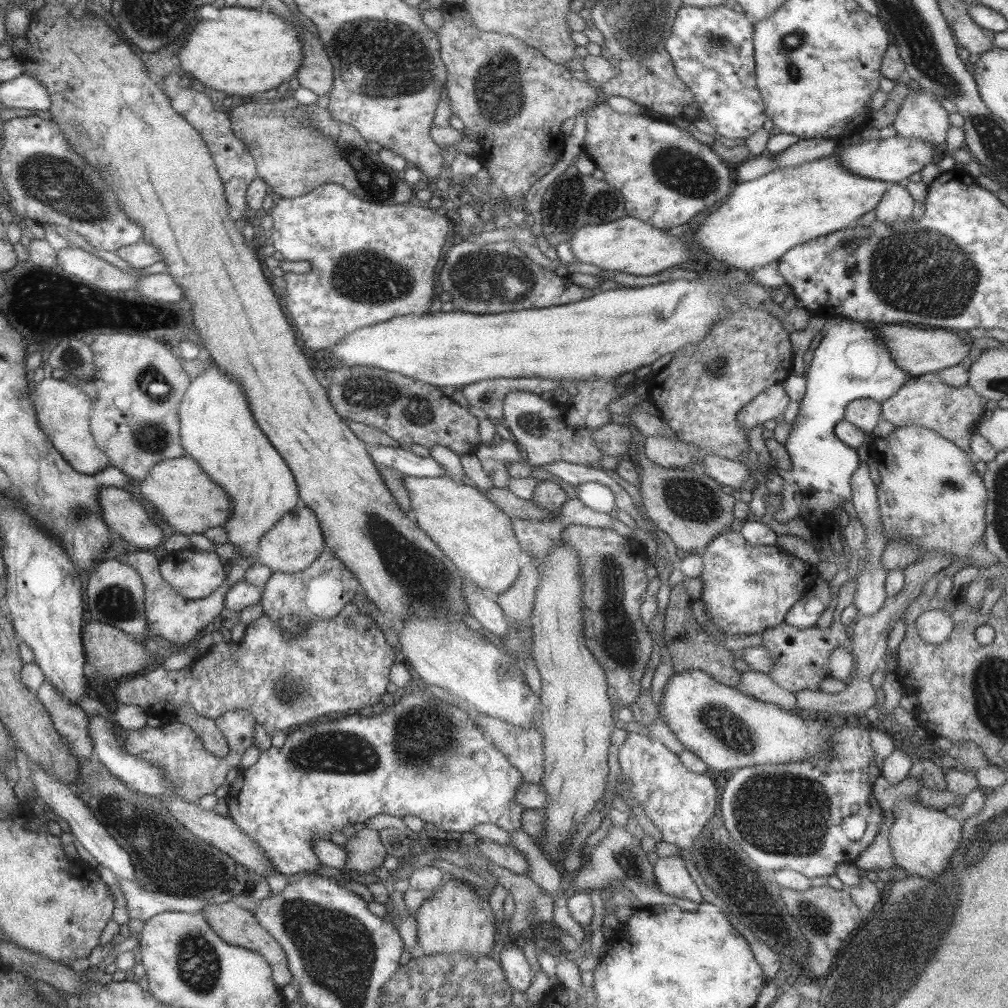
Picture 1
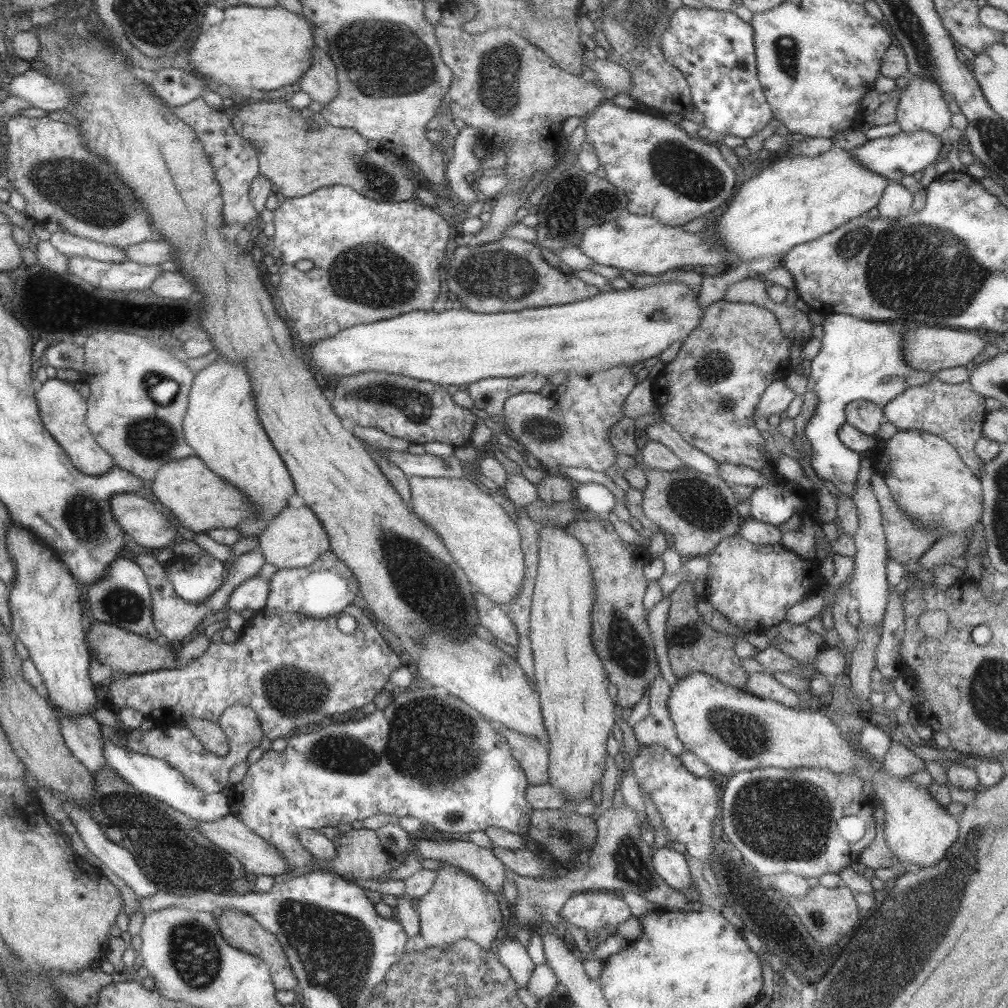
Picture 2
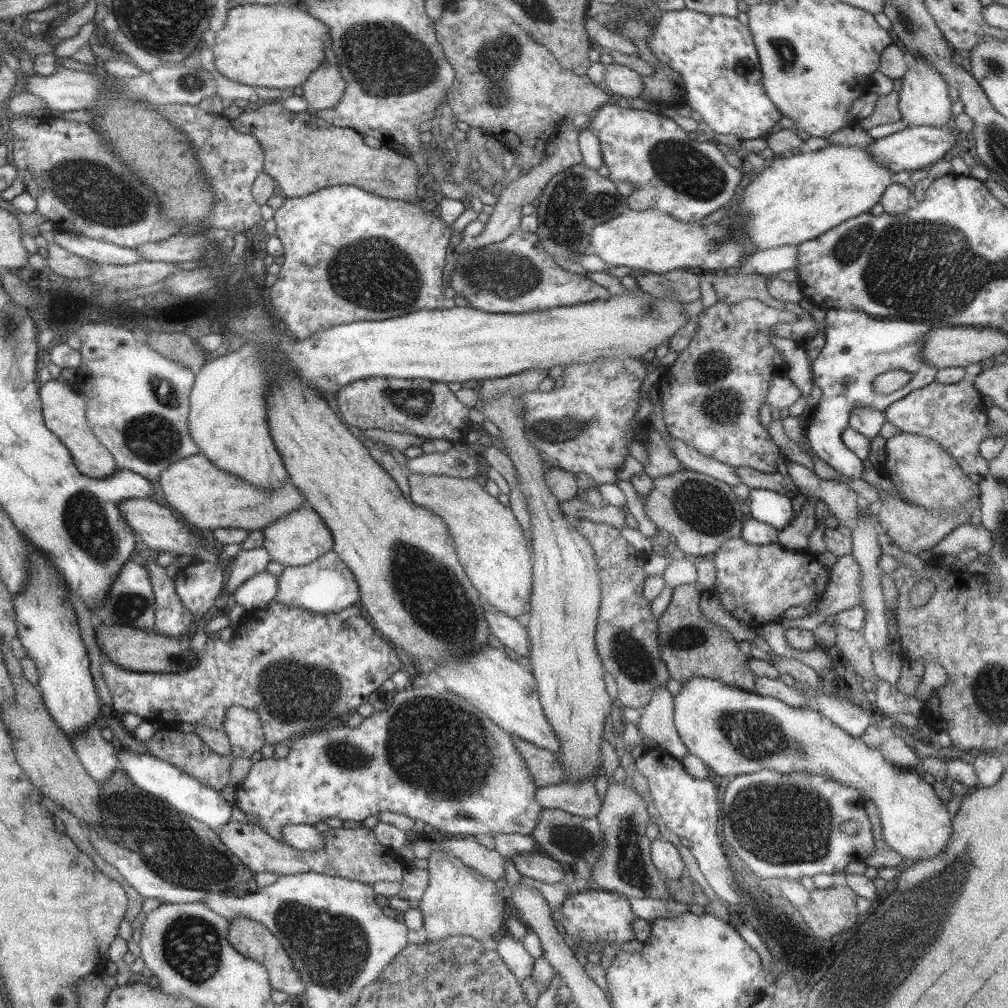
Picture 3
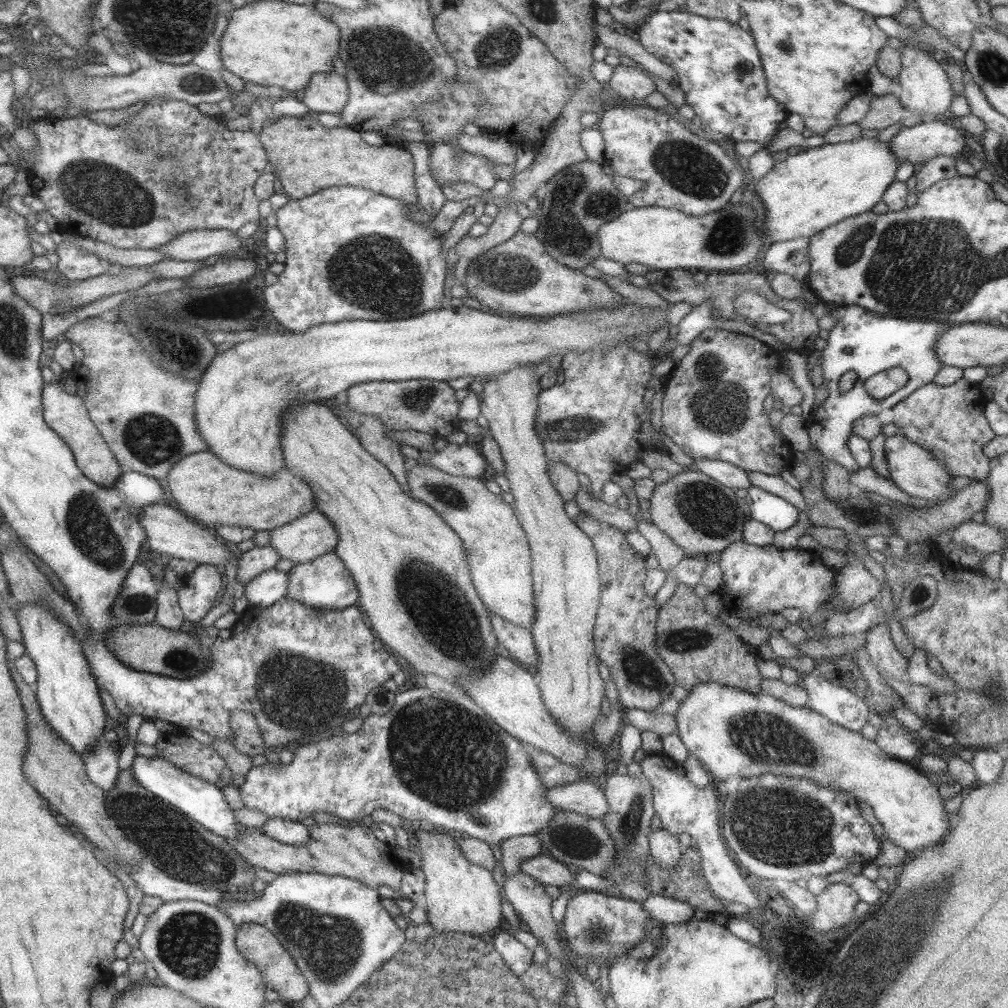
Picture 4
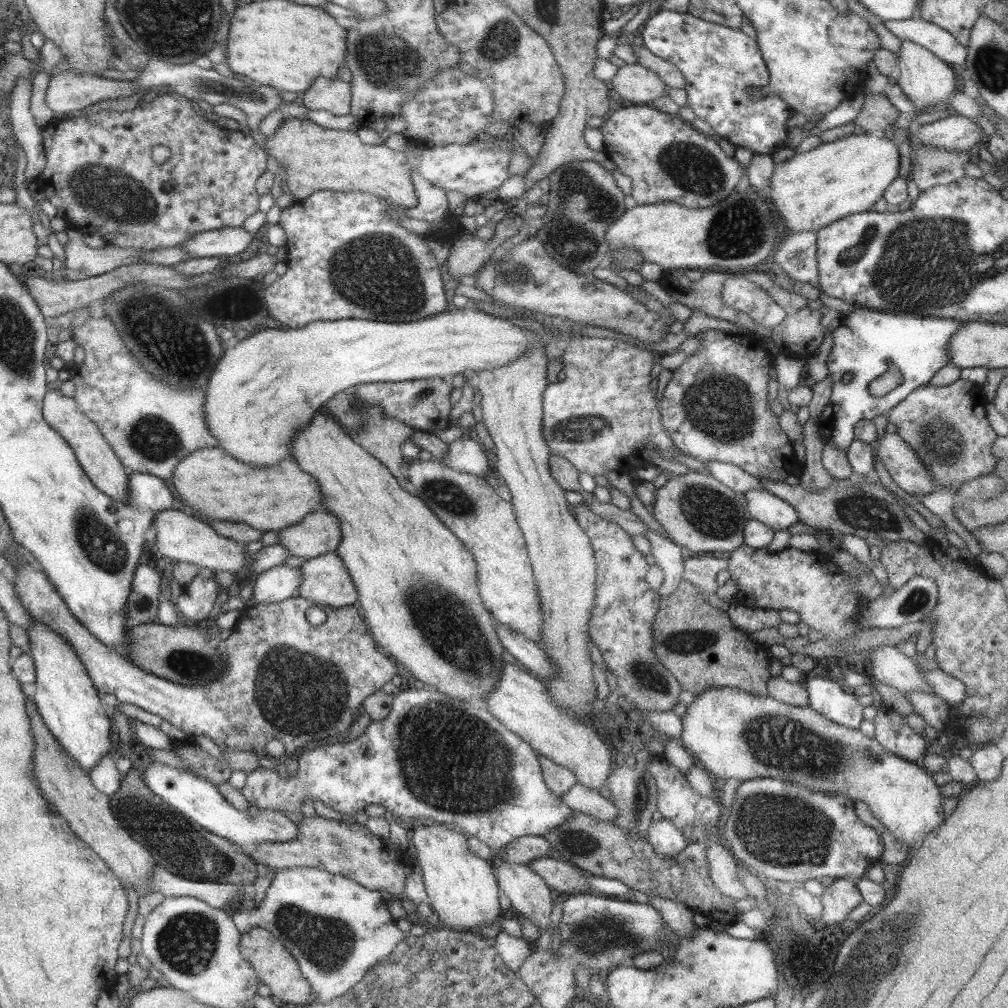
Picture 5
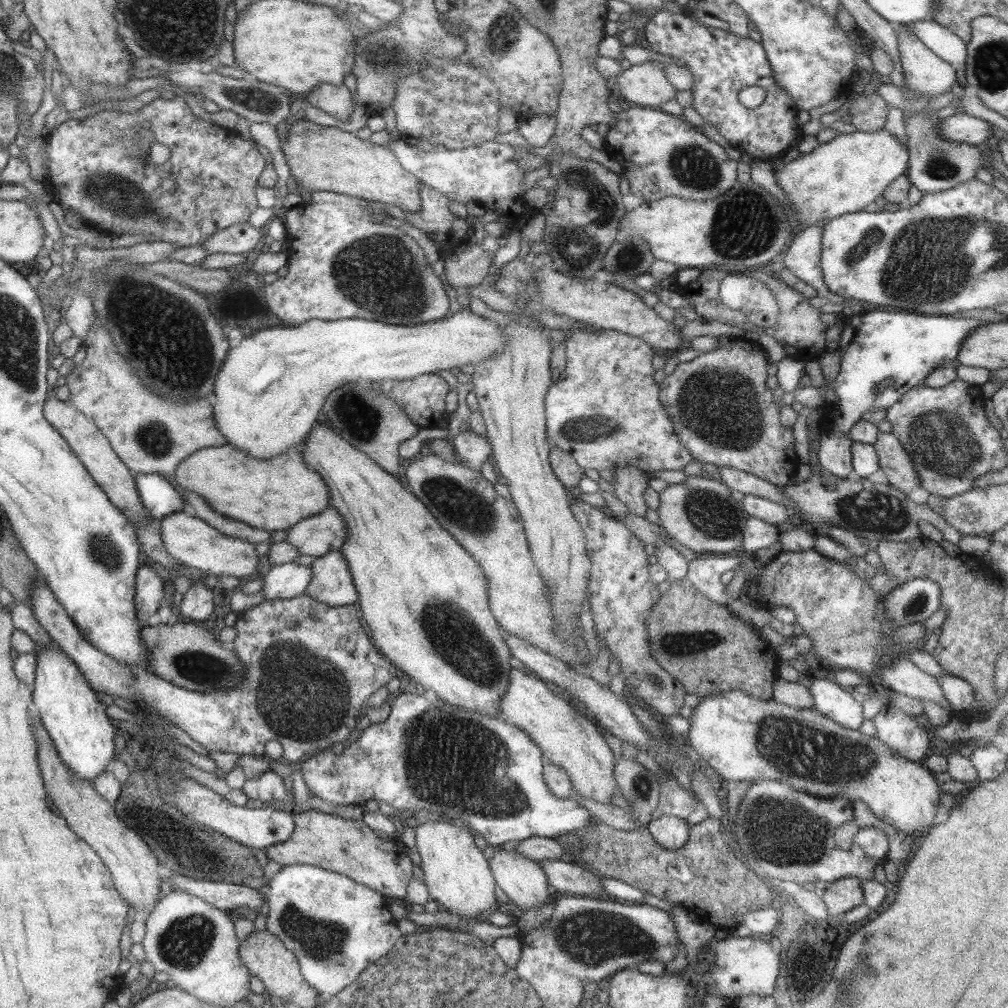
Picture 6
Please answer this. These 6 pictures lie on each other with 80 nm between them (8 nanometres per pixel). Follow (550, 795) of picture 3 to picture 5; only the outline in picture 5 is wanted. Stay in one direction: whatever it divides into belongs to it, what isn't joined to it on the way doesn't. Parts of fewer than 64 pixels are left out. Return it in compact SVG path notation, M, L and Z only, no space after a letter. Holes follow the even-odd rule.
M575 784L566 793L560 794L558 799L571 810L588 814L600 821L612 824L617 809L613 803L599 795L599 791Z

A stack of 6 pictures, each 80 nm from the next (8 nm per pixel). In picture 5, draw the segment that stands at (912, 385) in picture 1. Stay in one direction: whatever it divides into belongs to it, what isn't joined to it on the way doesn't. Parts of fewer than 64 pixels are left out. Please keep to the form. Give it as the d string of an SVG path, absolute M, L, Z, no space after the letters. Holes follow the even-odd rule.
M959 377L957 380L955 380L955 382L943 387L931 386L927 384L915 388L913 392L910 392L903 400L901 400L901 402L899 402L899 404L896 404L890 410L890 415L888 416L887 421L896 426L895 433L897 433L901 437L901 440L904 440L908 446L917 453L917 456L923 461L923 464L932 474L936 486L951 486L953 489L956 489L954 490L956 493L957 489L960 487L960 484L963 484L963 482L973 478L989 475L994 469L997 458L990 453L990 448L997 436L995 431L989 426L988 420L986 419L986 403L987 401L983 395L983 392L981 391L980 385L969 382L968 380L963 380L961 377Z

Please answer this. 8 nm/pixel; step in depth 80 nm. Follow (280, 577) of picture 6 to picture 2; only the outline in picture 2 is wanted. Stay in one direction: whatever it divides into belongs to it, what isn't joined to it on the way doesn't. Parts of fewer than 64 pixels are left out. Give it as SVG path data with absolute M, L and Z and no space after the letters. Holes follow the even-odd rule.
M253 576L238 584L230 592L230 595L227 597L227 606L230 610L237 612L247 608L258 612L264 608L268 592L268 581Z

